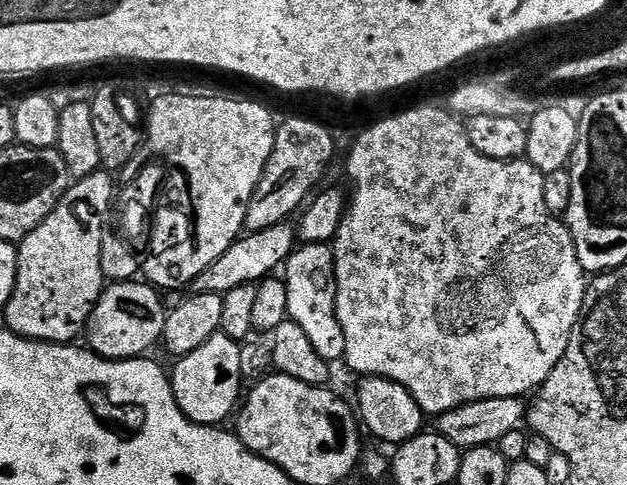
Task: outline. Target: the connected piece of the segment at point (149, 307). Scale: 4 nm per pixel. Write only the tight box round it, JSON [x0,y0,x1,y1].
[86,280,166,360]

